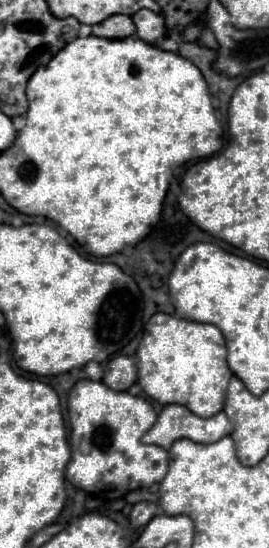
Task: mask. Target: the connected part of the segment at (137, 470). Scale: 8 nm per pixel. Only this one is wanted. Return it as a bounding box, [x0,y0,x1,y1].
[65,380,169,498]

